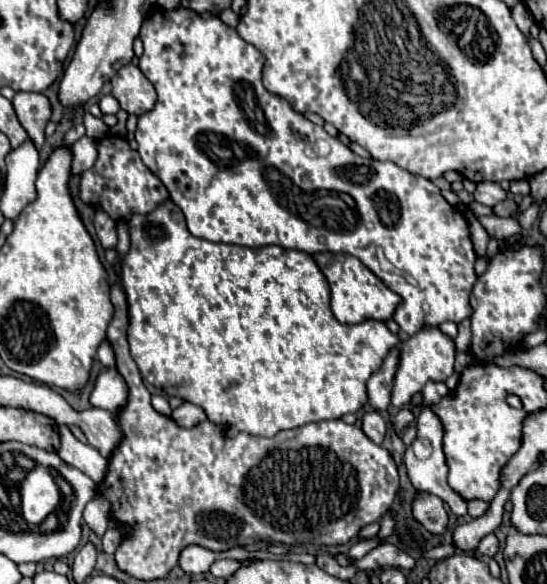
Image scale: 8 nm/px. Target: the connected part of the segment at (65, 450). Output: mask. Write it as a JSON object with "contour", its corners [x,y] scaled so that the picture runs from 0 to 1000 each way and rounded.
{"contour":[[[110,729],[110,767],[106,767],[106,781],[128,795],[139,798],[143,805],[150,805],[157,815],[165,815],[176,829],[186,825],[190,818],[190,798],[197,798],[197,788],[183,781],[183,774],[165,764],[146,757],[124,729]]]}

